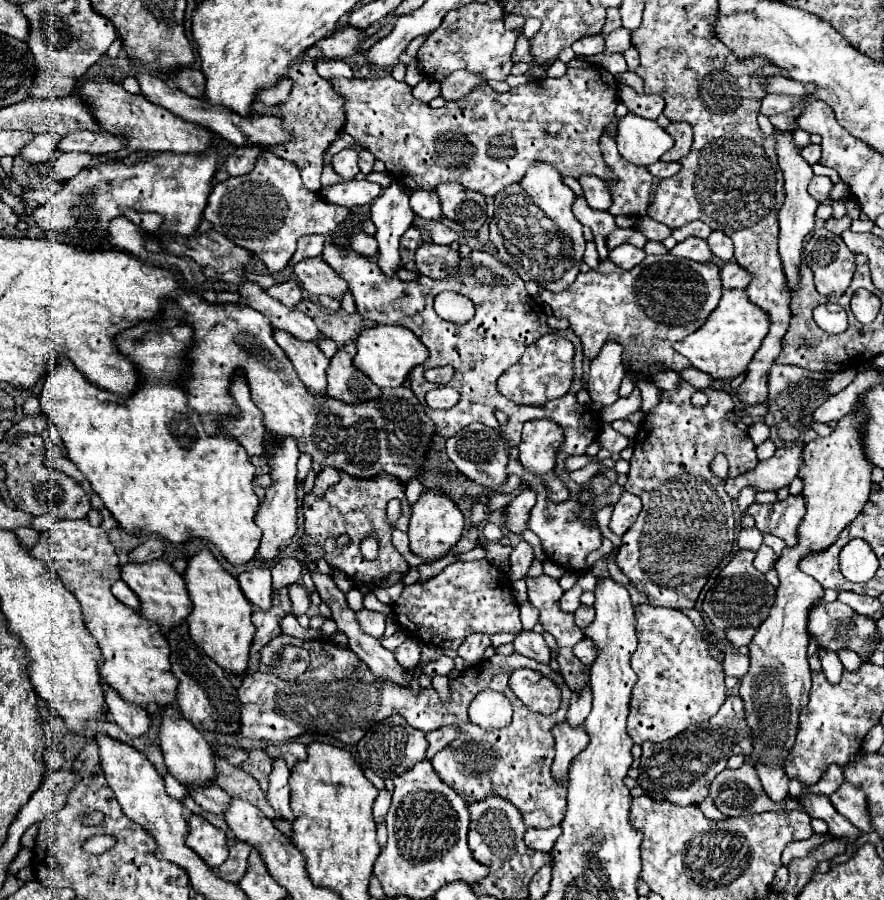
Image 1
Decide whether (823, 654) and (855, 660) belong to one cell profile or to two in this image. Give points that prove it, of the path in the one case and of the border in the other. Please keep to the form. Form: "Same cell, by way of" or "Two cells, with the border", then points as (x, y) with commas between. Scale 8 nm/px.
Two cells, with the border (837, 653), (838, 658), (840, 658), (840, 660), (842, 661), (842, 664), (844, 665), (845, 669)

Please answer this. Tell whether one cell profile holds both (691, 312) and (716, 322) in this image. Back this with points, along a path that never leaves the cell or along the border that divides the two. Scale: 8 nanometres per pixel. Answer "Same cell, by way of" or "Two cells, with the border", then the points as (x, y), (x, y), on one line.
Two cells, with the border (674, 348), (676, 342), (684, 340), (686, 336), (695, 332), (704, 324), (706, 318), (710, 316), (712, 310), (718, 305), (723, 289)

